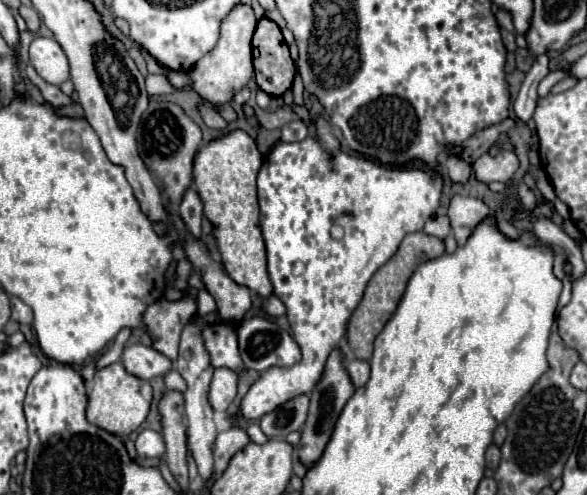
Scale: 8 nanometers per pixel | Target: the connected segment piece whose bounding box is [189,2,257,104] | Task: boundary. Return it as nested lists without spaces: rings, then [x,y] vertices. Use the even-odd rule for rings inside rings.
[[[237,4],[233,10],[227,14],[227,18],[221,22],[221,38],[217,46],[207,52],[193,68],[191,68],[191,80],[193,80],[193,90],[207,102],[221,104],[229,102],[233,94],[247,86],[247,82],[253,78],[253,46],[251,46],[251,36],[255,32],[257,18],[253,14],[251,4]]]

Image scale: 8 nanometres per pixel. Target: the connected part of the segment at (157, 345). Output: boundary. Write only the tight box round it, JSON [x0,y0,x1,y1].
[143,288,197,360]

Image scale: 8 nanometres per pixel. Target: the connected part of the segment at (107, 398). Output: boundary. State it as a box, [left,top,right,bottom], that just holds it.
[87,362,153,436]

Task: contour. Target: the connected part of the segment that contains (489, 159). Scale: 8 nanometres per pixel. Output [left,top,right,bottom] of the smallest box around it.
[473,150,519,184]

